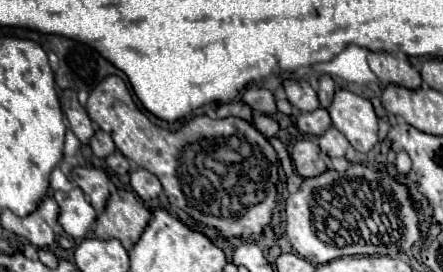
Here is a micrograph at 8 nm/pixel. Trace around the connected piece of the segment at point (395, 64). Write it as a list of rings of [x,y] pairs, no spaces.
[[[369,52],[369,66],[383,88],[389,84],[397,84],[413,92],[421,88],[421,74],[409,64],[405,56],[395,56],[387,52]]]

